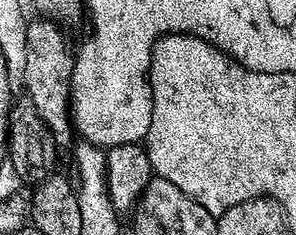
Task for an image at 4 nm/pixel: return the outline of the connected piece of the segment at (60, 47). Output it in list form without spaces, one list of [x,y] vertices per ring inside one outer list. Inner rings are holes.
[[[35,18],[27,25],[25,34],[25,74],[21,81],[26,99],[37,106],[37,114],[41,114],[41,122],[45,122],[56,145],[63,146],[73,137],[73,121],[71,118],[71,83],[73,82],[73,66],[75,57],[72,49],[67,49],[63,38],[64,29],[54,21]]]

